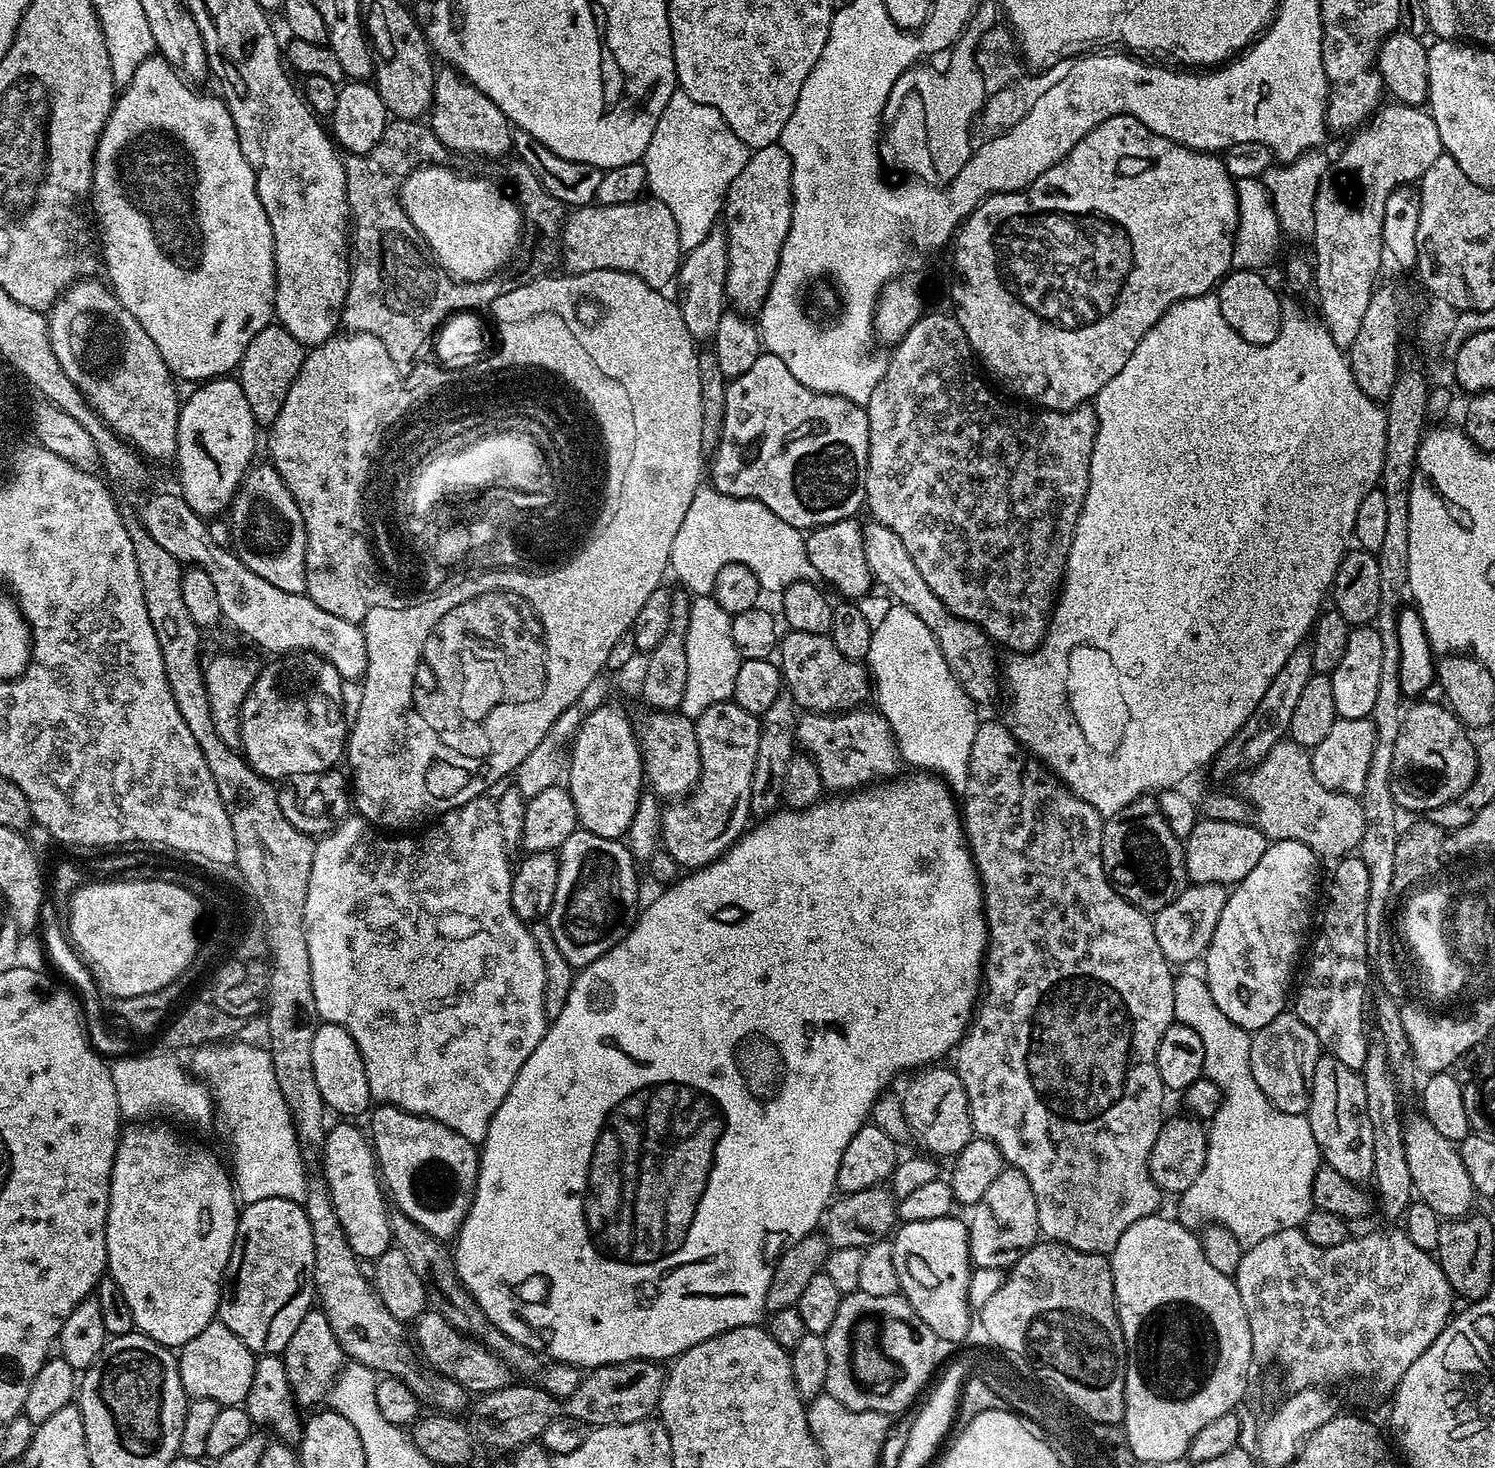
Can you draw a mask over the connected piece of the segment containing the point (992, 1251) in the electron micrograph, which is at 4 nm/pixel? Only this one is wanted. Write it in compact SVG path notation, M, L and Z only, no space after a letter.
M1004 1167L971 1212L968 1245L972 1248L975 1267L1007 1270L1020 1261L1025 1250L1034 1247L1041 1239L1038 1202L1034 1198L1034 1190L1030 1187L1026 1174L1022 1174L1022 1170L1017 1168Z

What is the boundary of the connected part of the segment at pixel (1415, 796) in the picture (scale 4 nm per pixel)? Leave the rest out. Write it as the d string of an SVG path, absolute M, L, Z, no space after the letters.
M1416 702L1412 709L1403 713L1403 724L1397 738L1397 746L1394 748L1393 770L1390 778L1390 790L1397 809L1405 808L1408 812L1420 812L1427 814L1438 806L1446 806L1462 790L1470 786L1470 782L1476 776L1476 762L1478 748L1468 735L1469 729L1456 717L1455 712L1443 703L1430 704Z

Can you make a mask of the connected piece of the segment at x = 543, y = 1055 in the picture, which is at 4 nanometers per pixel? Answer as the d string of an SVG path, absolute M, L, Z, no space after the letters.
M912 770L909 773L909 776L901 775L899 778L877 782L847 794L829 795L829 800L821 798L808 808L777 810L771 816L763 817L757 823L760 824L757 828L749 827L714 863L689 871L681 875L675 883L667 885L661 891L664 893L645 912L643 909L637 915L636 923L610 951L573 975L570 998L566 998L562 1014L550 1021L542 1042L534 1046L534 1054L530 1054L522 1070L518 1070L518 1078L514 1078L510 1094L502 1098L502 1106L498 1106L490 1122L488 1136L479 1149L480 1169L476 1195L472 1198L468 1216L454 1237L454 1260L457 1265L464 1260L480 1260L480 1292L484 1292L482 1310L492 1312L492 1316L496 1316L494 1326L499 1332L505 1332L511 1340L525 1344L538 1354L545 1357L548 1355L549 1361L560 1361L581 1370L591 1370L607 1364L621 1364L627 1360L668 1362L681 1356L686 1350L698 1346L698 1342L706 1342L723 1332L746 1328L759 1321L756 1319L759 1318L760 1312L765 1311L766 1290L770 1290L770 1278L776 1269L776 1261L791 1244L796 1244L802 1237L813 1235L817 1231L837 1191L836 1179L842 1154L846 1146L850 1146L850 1138L854 1138L854 1134L858 1134L858 1130L864 1127L871 1117L875 1101L885 1093L891 1085L888 1083L899 1072L904 1072L907 1068L923 1070L943 1061L940 1059L955 1049L968 1031L982 992L984 954L988 947L988 922L984 918L984 891L980 888L980 875L976 872L976 863L972 861L972 850L968 847L964 833L962 812L952 789L939 776L923 770Z

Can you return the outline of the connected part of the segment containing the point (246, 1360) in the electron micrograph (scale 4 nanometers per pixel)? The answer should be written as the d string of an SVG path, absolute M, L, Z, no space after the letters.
M219 1322L208 1324L202 1334L194 1334L178 1352L180 1377L188 1397L214 1398L222 1406L243 1405L250 1382L254 1382L256 1362L257 1357L240 1341L238 1334Z

